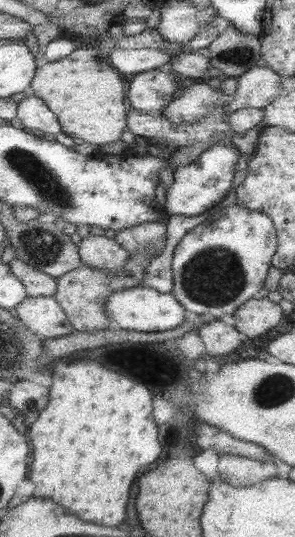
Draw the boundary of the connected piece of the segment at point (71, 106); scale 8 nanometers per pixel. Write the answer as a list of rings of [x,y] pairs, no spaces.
[[[97,47],[78,48],[60,61],[42,62],[31,92],[43,99],[57,115],[64,134],[99,147],[120,140],[128,126],[124,76],[101,57]]]

